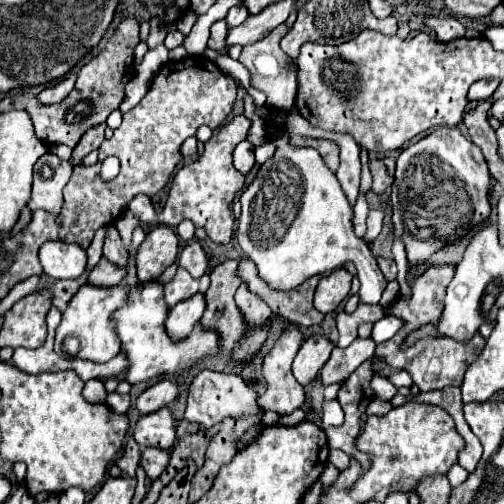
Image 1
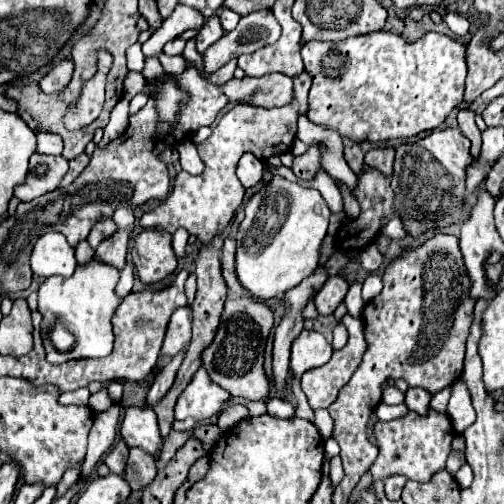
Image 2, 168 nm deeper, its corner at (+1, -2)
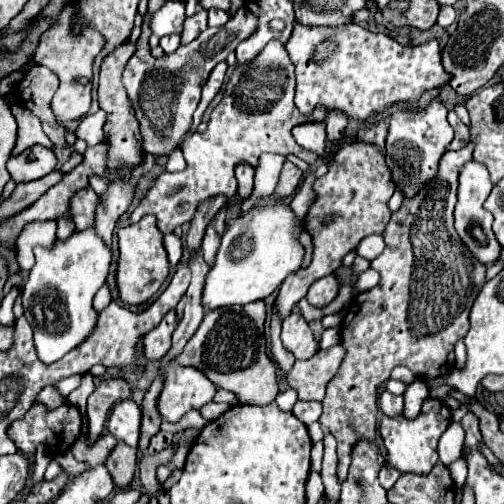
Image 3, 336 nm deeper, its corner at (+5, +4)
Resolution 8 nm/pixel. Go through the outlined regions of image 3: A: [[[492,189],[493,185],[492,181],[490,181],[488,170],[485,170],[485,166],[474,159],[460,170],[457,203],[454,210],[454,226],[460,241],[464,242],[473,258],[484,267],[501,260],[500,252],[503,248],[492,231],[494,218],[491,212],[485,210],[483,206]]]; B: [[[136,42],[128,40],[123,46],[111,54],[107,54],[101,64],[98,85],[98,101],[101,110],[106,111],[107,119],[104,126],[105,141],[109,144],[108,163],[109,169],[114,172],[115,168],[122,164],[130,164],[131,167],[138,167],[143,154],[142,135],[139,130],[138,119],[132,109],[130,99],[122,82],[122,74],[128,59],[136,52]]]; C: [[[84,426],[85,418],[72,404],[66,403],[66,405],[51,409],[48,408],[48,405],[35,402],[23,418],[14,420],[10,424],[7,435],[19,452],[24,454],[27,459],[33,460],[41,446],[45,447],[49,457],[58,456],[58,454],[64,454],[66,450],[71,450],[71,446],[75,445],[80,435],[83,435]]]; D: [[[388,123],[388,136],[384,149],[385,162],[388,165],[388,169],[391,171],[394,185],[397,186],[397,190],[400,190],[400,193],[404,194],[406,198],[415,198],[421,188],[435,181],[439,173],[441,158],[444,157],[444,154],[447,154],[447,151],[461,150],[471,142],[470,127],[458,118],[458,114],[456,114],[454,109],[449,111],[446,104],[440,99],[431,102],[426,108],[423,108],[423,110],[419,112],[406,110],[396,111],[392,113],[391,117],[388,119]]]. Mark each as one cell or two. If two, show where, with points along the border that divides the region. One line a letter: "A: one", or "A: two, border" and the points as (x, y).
A: one
B: one
C: one
D: two, border (448, 110), (446, 118), (454, 133), (451, 142), (447, 146), (449, 149)

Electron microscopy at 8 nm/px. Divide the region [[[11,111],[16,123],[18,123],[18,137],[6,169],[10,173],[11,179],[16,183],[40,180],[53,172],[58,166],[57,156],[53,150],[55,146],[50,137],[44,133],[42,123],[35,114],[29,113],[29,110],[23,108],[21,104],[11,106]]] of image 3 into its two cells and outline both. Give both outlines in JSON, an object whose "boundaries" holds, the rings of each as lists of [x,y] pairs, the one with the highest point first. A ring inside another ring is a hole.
{"boundaries":[[[[21,104],[11,106],[11,111],[18,123],[18,137],[13,155],[18,155],[37,145],[50,149],[55,148],[50,137],[44,133],[42,123],[35,114],[29,113],[29,110],[23,108]]],[[[32,146],[18,155],[12,155],[6,169],[16,183],[40,180],[57,168],[58,160],[54,153],[53,149],[45,146]]]]}

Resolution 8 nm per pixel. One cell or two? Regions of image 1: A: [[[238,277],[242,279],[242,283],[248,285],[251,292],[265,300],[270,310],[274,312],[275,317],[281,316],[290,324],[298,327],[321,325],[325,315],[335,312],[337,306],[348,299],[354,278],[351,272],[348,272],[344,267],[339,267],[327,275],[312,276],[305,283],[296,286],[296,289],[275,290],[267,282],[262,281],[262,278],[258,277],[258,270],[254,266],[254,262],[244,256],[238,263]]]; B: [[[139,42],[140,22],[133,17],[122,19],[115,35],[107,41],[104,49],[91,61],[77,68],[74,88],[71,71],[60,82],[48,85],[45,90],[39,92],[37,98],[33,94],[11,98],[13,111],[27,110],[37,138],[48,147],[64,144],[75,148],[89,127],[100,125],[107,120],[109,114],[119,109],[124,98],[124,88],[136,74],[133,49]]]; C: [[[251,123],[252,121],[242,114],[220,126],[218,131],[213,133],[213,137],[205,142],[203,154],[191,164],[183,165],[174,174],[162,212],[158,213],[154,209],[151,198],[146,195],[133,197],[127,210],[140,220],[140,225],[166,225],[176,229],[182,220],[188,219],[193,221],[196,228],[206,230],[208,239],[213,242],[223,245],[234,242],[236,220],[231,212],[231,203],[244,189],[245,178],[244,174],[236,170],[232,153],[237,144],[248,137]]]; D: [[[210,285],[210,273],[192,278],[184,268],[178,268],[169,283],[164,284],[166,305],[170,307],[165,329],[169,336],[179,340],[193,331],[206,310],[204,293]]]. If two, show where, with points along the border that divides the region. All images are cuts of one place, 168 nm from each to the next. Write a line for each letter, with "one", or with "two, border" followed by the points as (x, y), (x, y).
A: two, border (322, 275), (316, 285), (313, 304), (324, 315)
B: two, border (73, 88), (63, 99), (51, 104), (43, 104), (37, 98)
C: one
D: two, border (203, 293), (194, 293), (170, 307)

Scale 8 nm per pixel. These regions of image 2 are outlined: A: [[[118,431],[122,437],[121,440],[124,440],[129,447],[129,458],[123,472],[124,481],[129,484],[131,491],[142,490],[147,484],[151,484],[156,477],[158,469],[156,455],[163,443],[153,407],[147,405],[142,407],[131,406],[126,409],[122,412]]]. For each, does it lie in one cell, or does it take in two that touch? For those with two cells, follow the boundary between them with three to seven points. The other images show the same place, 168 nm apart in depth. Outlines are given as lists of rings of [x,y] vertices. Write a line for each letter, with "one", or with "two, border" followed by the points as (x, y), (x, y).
A: two, border (129, 447), (139, 447), (155, 456)

